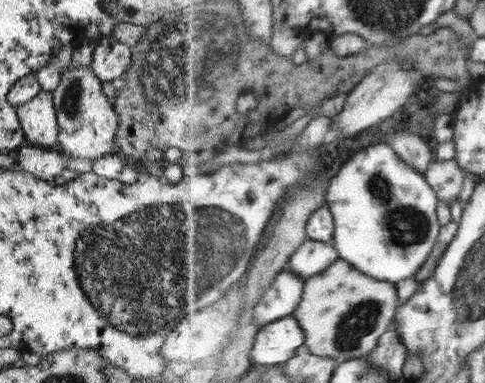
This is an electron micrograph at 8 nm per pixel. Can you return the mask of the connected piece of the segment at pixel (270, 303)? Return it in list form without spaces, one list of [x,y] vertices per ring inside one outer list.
[[[289,268],[280,271],[262,294],[250,320],[262,328],[273,321],[292,316],[302,301],[306,287],[306,281],[301,278]]]

